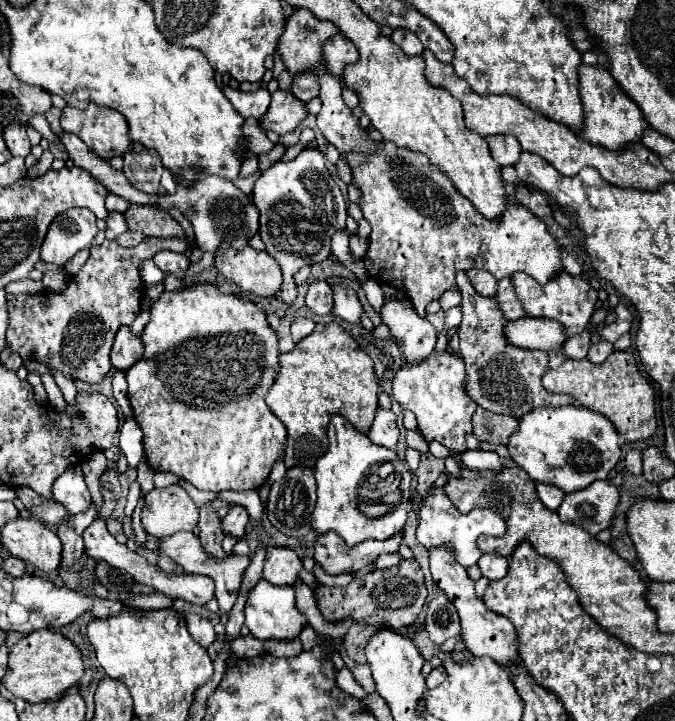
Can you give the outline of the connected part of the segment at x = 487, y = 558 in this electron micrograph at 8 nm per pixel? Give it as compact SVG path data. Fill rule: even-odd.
M482 554L482 558L478 560L478 568L482 570L484 578L498 580L508 572L508 558L502 558L498 554Z

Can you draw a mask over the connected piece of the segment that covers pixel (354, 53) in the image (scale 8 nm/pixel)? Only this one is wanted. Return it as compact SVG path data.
M340 34L338 36L332 36L330 40L326 40L326 44L322 46L322 62L326 64L326 70L338 78L342 78L342 72L344 72L344 66L346 64L352 64L359 58L359 53L346 38L342 38Z

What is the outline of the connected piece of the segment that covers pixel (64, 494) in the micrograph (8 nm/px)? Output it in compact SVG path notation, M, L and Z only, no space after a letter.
M80 466L68 468L54 482L54 500L60 502L70 514L80 514L90 506L92 498L90 498L90 492L86 488Z

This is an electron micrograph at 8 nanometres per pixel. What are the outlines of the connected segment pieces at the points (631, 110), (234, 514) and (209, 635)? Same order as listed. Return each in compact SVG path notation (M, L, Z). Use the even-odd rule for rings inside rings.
M586 64L580 66L580 98L584 106L584 130L576 132L578 136L614 152L622 152L624 148L628 148L628 144L642 140L648 122L644 120L638 104L626 92L622 92L608 68Z
M232 506L224 518L220 518L220 528L224 534L234 536L236 540L242 540L246 534L248 524L248 512L244 506Z
M184 612L184 618L186 618L186 626L188 626L190 636L202 648L208 648L216 638L216 632L214 632L214 626L210 624L210 620L200 616L200 614L192 614L192 612Z

